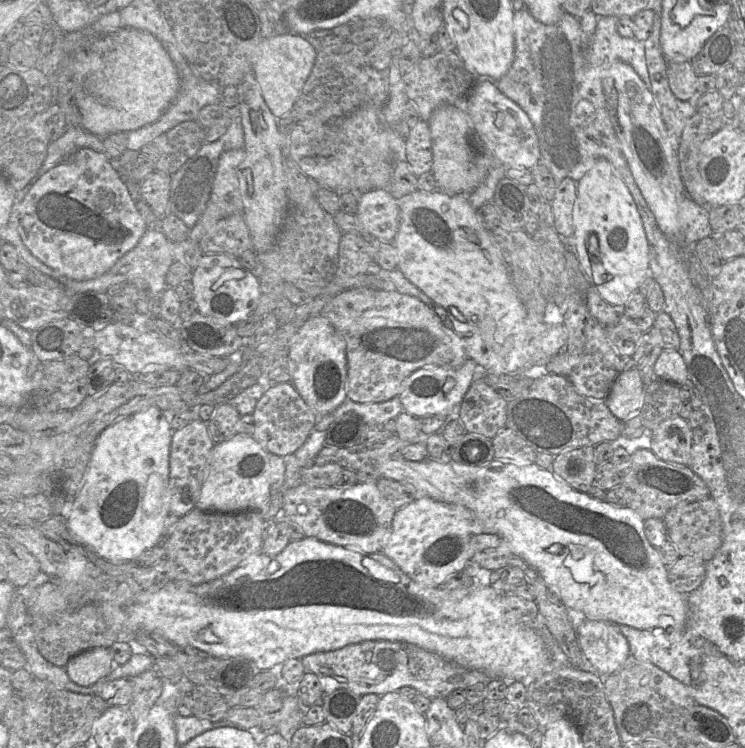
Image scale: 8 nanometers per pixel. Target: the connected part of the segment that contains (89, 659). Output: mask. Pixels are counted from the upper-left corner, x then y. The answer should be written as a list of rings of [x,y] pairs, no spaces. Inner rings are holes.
[[[93,648],[72,657],[64,668],[74,683],[89,687],[108,676],[114,666],[110,648]]]

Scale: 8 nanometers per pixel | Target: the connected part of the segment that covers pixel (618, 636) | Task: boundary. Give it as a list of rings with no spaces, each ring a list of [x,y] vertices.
[[[586,619],[576,633],[593,671],[602,678],[615,673],[631,659],[629,644],[616,624]]]

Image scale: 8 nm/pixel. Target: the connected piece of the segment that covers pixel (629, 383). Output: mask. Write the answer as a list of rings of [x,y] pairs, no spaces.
[[[638,370],[623,371],[614,381],[604,402],[618,420],[626,421],[639,412],[644,399],[644,387]]]

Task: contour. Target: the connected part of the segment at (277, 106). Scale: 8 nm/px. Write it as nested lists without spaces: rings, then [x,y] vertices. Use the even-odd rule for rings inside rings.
[[[292,32],[261,41],[253,73],[259,82],[263,98],[275,117],[281,118],[293,110],[311,74],[317,55],[316,49],[302,35]]]

